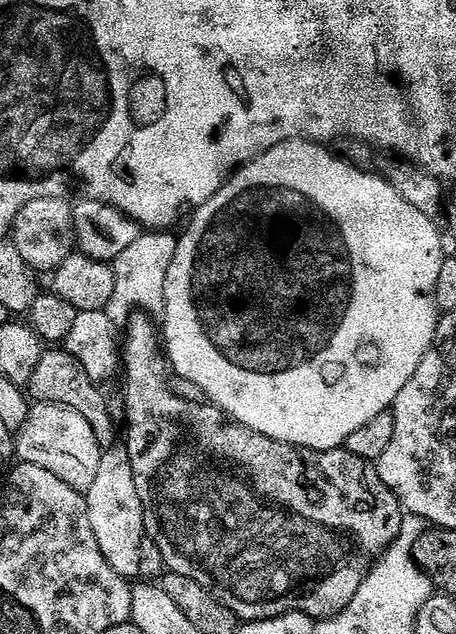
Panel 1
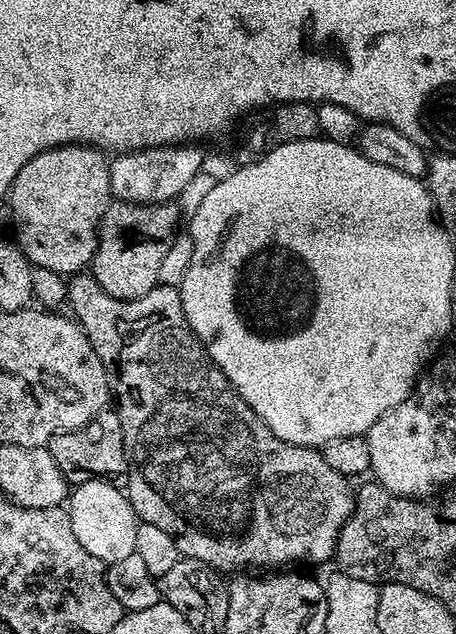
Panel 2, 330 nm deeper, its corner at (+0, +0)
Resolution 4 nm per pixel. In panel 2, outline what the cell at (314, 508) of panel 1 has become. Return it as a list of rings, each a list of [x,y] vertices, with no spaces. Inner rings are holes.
[[[85,278],[80,280],[77,284],[71,285],[68,293],[67,303],[73,304],[71,315],[75,317],[77,321],[82,325],[84,333],[88,335],[88,339],[92,341],[94,346],[94,354],[100,356],[102,366],[108,372],[108,386],[109,389],[114,390],[114,408],[115,411],[120,413],[120,418],[124,422],[124,441],[126,442],[126,454],[128,455],[128,469],[126,477],[128,476],[128,488],[126,487],[126,495],[131,500],[133,509],[136,511],[137,517],[145,524],[153,524],[159,526],[161,530],[166,530],[166,534],[170,534],[170,538],[174,538],[174,542],[180,547],[181,553],[189,560],[200,560],[203,564],[210,564],[217,572],[221,574],[240,574],[245,570],[272,570],[283,569],[280,568],[283,564],[292,564],[288,566],[300,566],[296,564],[324,564],[327,560],[331,561],[336,554],[336,543],[340,537],[340,531],[344,528],[344,524],[347,523],[350,517],[352,517],[352,511],[356,509],[356,498],[353,495],[354,488],[351,488],[349,477],[340,476],[338,470],[330,470],[330,465],[324,461],[324,453],[320,450],[309,450],[302,444],[291,444],[286,442],[282,438],[278,438],[270,430],[270,426],[266,426],[266,422],[262,422],[262,418],[258,418],[258,414],[248,404],[244,403],[244,399],[236,393],[236,387],[229,382],[229,380],[221,374],[219,366],[206,355],[204,351],[204,343],[201,340],[196,339],[194,330],[189,328],[188,319],[186,314],[180,309],[180,289],[179,287],[172,287],[170,285],[159,283],[156,286],[155,292],[150,294],[142,294],[140,300],[119,300],[112,297],[110,294],[106,294],[101,287],[98,286],[98,282],[93,279]]]

